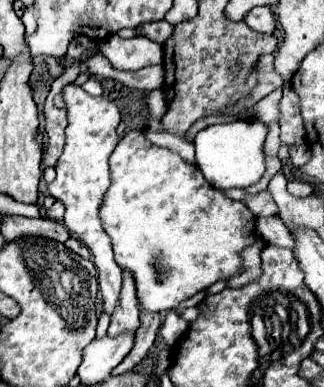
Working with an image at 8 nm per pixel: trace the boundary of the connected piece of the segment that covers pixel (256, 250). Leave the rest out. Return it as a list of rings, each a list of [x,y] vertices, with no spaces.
[[[258,241],[258,245],[254,245],[252,249],[246,249],[244,251],[244,273],[228,279],[228,287],[232,287],[232,289],[246,287],[246,285],[254,283],[262,275],[260,249],[264,249],[264,241]]]

